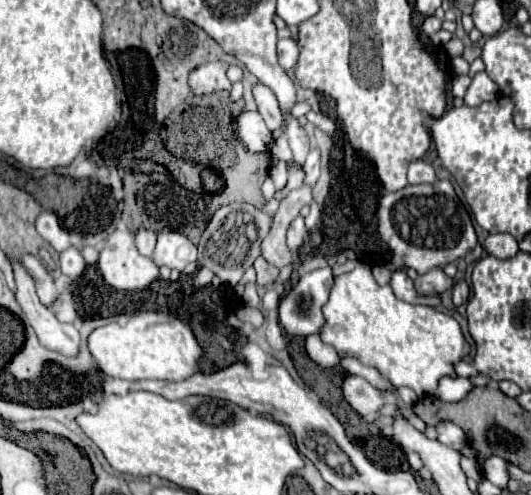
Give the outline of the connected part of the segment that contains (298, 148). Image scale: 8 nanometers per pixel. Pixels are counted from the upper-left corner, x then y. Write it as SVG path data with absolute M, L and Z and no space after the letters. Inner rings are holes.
M289 117L287 119L287 139L289 139L289 145L291 145L291 151L293 151L293 167L301 169L303 163L305 163L305 157L309 153L309 139L307 139L307 133L305 129L299 125L297 119Z

